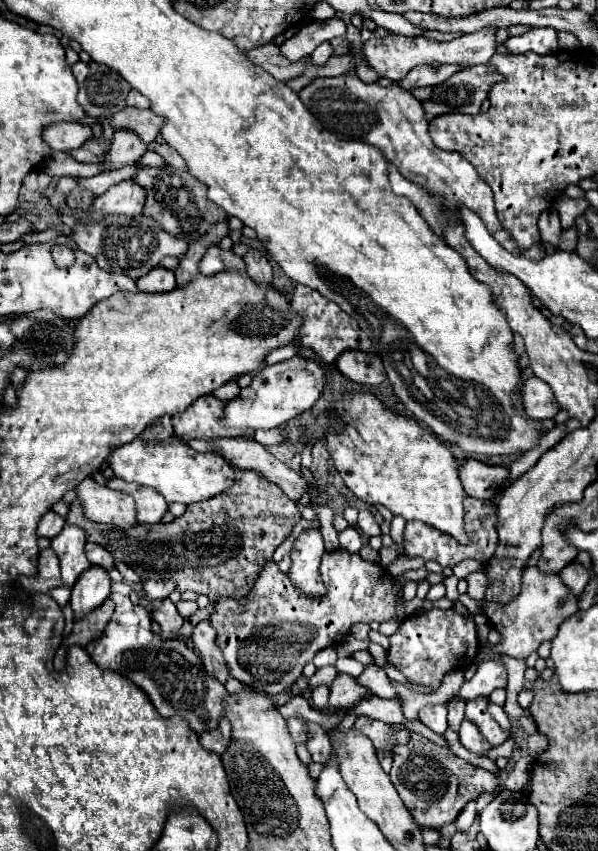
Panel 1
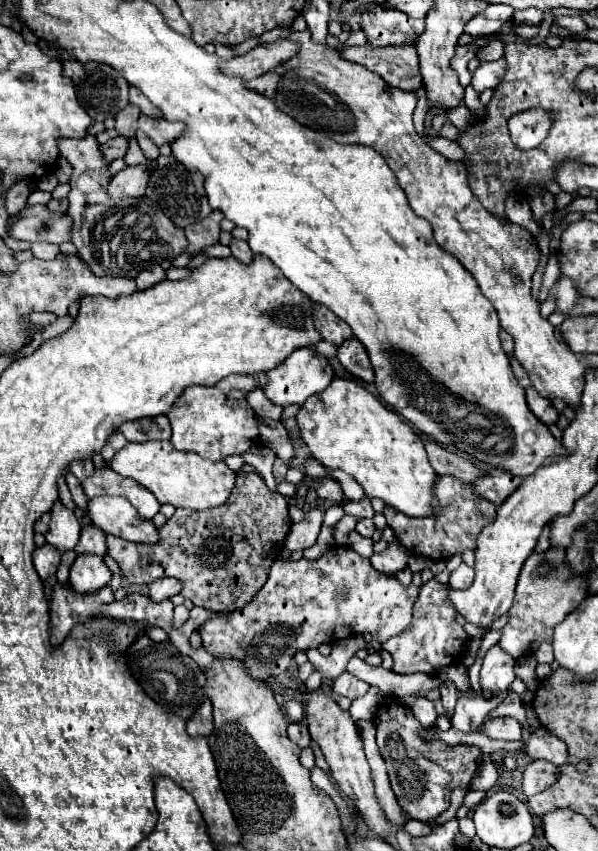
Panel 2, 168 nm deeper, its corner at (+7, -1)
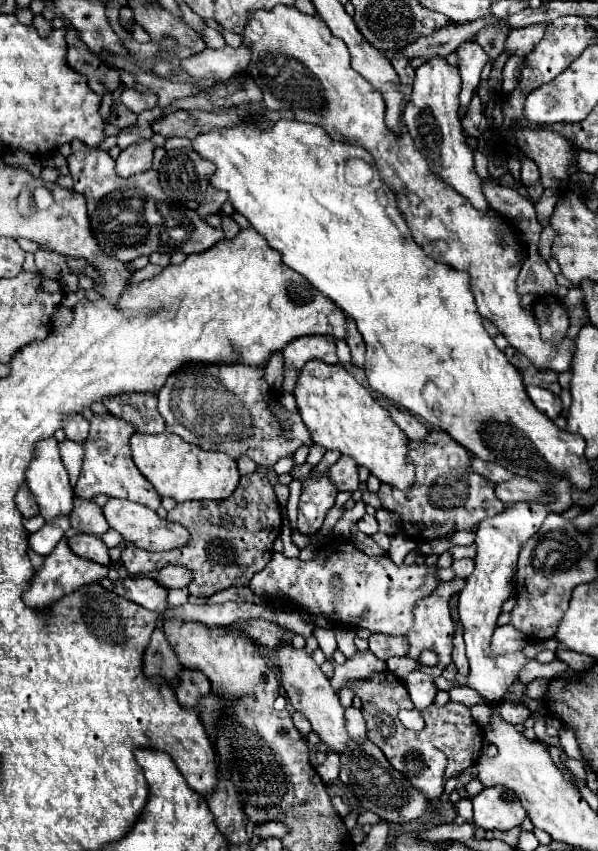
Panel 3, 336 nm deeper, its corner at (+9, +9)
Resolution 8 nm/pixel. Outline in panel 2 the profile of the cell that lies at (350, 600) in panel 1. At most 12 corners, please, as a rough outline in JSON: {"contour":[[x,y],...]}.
{"contour":[[352,547],[276,559],[236,613],[198,629],[266,681],[298,651],[412,621],[420,587]]}

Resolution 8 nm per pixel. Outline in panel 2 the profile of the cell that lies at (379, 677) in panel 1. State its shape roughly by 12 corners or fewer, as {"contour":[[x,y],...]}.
{"contour":[[348,671],[334,681],[332,691],[358,699],[368,691],[368,683]]}

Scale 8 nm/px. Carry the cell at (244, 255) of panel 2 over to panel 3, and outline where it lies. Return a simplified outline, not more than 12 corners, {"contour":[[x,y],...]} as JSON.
{"contour":[[222,215],[226,239],[234,239],[240,227],[232,217]]}

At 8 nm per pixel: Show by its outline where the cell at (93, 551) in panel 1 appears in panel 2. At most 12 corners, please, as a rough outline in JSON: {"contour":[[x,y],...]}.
{"contour":[[96,525],[82,527],[74,551],[106,555],[106,533]]}

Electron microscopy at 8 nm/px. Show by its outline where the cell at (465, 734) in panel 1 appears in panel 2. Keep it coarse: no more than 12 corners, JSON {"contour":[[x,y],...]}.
{"contour":[[458,691],[452,727],[476,731],[510,691],[486,701],[476,691]]}

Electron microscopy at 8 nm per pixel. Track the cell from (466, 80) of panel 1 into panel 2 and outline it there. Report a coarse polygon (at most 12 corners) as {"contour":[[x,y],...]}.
{"contour":[[504,57],[482,63],[472,75],[476,93],[494,89],[506,73]]}

